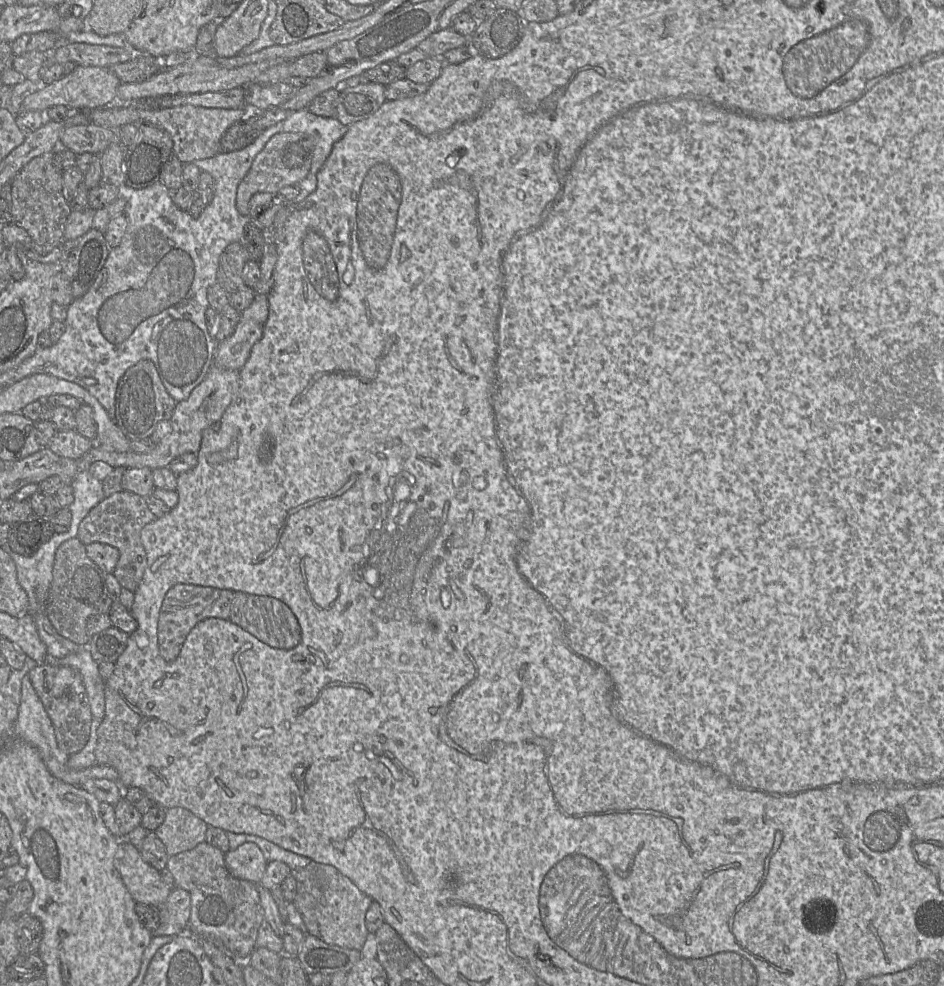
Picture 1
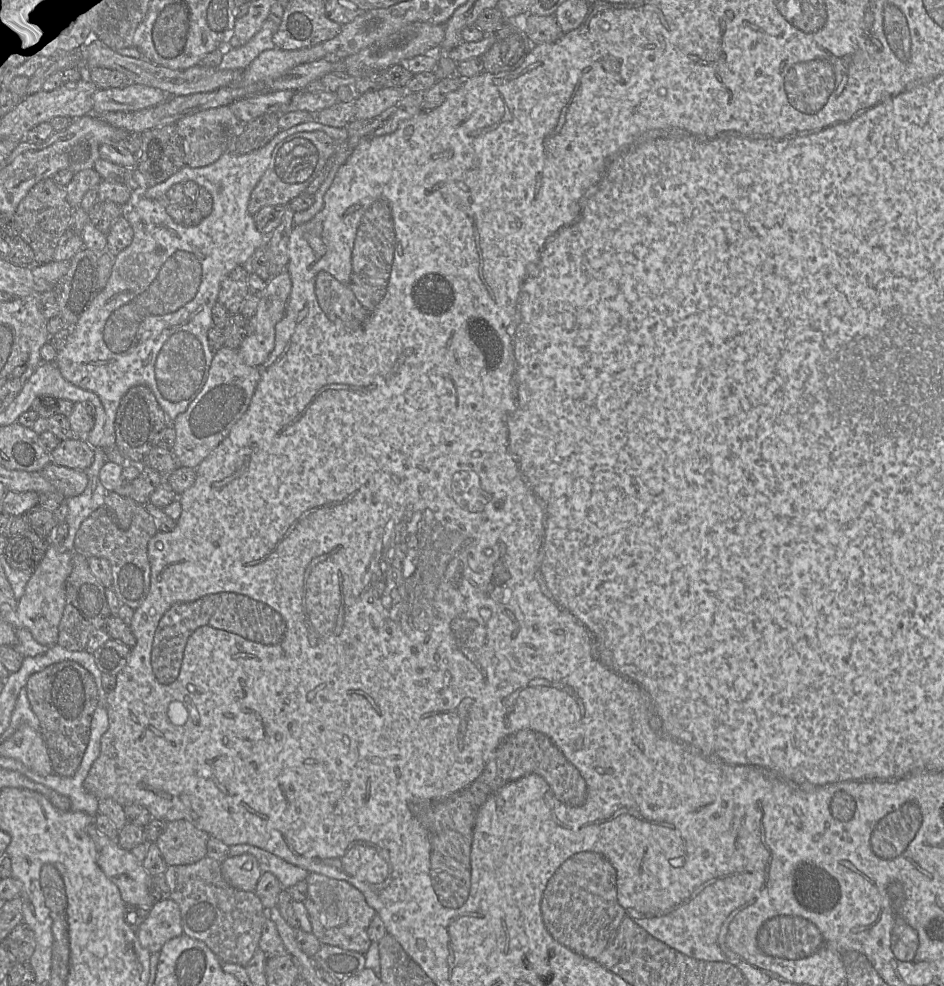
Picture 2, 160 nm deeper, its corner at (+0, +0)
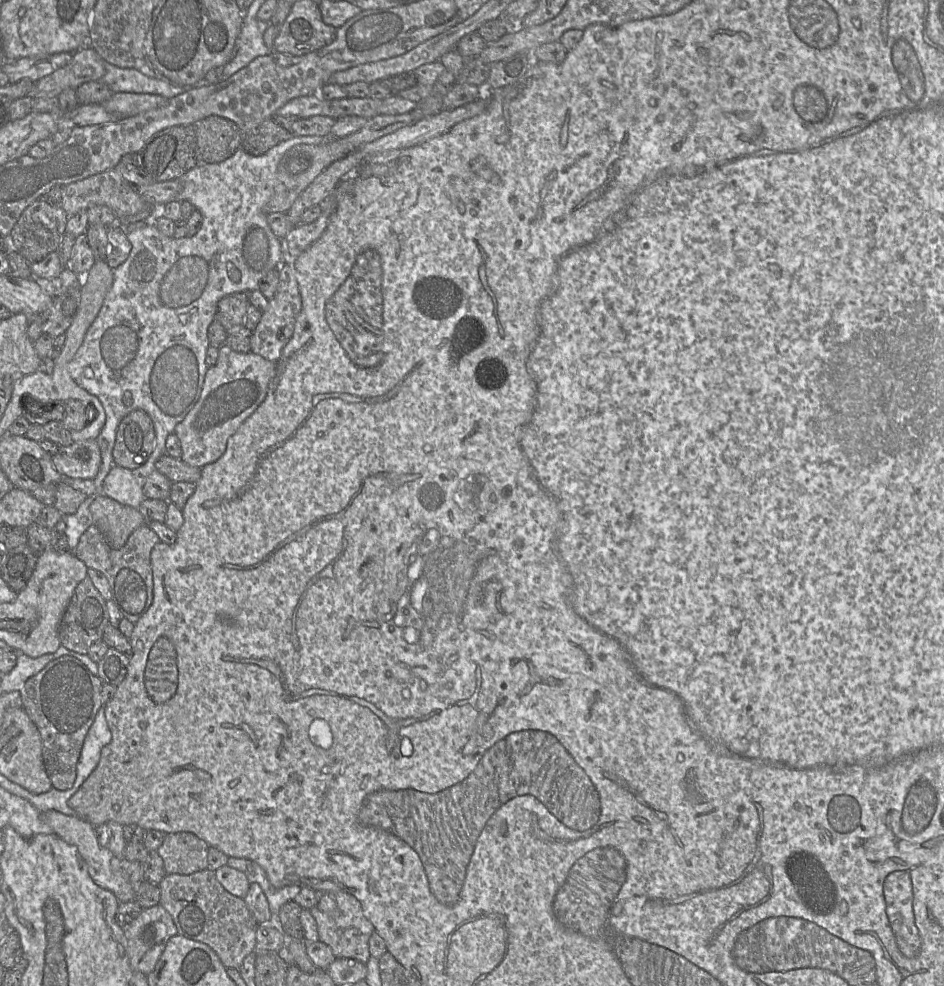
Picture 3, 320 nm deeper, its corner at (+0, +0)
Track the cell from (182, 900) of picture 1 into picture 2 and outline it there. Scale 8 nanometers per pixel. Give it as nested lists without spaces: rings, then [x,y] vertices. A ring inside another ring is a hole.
[[[171,898],[155,903],[136,931],[140,944],[151,954],[160,952],[166,942],[182,934],[180,908]]]

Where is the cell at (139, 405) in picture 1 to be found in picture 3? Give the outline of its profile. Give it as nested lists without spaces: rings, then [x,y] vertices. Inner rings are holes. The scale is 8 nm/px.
[[[136,409],[120,422],[113,447],[114,464],[134,470],[147,462],[155,447],[156,434],[149,415]]]

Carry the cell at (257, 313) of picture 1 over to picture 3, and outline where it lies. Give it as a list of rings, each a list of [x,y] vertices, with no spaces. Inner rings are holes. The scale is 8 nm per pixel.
[[[285,259],[279,268],[279,283],[277,291],[268,306],[261,314],[261,319],[252,332],[251,351],[262,356],[268,361],[277,362],[284,346],[292,337],[295,322],[302,308],[302,300],[295,268],[291,259]]]

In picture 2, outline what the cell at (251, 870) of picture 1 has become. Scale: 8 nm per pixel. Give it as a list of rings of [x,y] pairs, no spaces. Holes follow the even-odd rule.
[[[251,854],[228,857],[221,863],[224,879],[234,888],[254,892],[262,871],[259,862]]]

